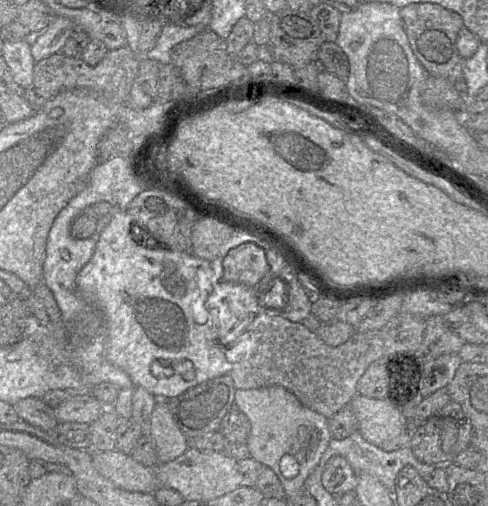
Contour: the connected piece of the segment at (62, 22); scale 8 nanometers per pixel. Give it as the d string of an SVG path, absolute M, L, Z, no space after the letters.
M55 16L50 25L41 33L30 33L25 39L31 45L35 62L60 53L67 39L75 31L73 22L62 16Z

